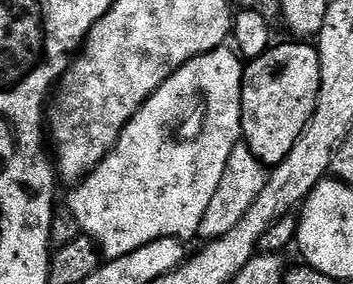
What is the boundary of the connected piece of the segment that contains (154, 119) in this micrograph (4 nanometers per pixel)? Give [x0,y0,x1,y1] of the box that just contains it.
[70,91,232,260]

